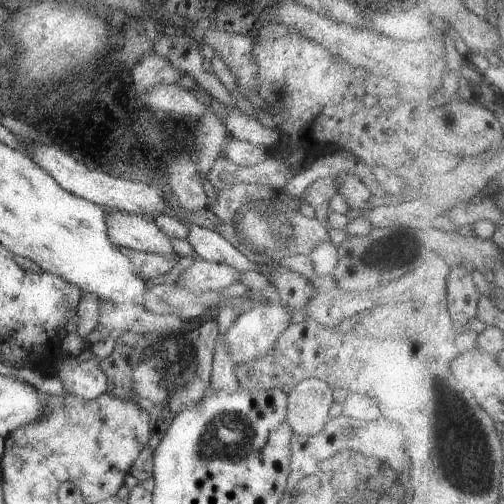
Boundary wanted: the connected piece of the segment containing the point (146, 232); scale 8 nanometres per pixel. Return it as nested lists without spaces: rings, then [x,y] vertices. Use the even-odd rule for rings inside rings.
[[[114,210],[105,214],[110,240],[119,247],[135,251],[176,256],[170,238],[154,220],[129,211]]]

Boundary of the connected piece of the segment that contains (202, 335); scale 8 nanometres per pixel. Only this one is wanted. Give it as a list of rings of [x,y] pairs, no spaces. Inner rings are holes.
[[[209,319],[183,336],[178,331],[148,334],[126,331],[116,338],[114,348],[99,362],[102,372],[108,378],[106,392],[130,402],[136,400],[136,404],[144,406],[152,417],[150,440],[146,442],[129,470],[129,474],[139,483],[154,477],[154,451],[164,438],[166,430],[170,428],[174,416],[180,414],[184,408],[198,404],[210,390],[216,342],[217,319]]]

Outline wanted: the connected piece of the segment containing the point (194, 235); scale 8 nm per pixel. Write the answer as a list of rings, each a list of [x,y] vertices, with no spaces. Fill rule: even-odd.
[[[182,220],[182,223],[184,222],[189,229],[187,240],[193,246],[199,259],[211,263],[227,264],[230,268],[236,268],[240,272],[266,270],[266,268],[262,268],[262,264],[248,260],[248,256],[242,254],[240,249],[235,248],[220,233],[212,232],[212,230],[202,228],[202,226],[196,226],[188,220]]]

